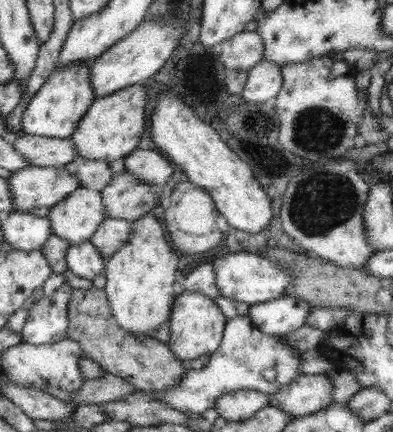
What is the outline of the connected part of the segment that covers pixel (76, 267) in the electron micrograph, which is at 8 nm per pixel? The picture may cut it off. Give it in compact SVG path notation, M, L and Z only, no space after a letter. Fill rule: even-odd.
M90 241L80 245L71 245L66 250L67 269L76 276L88 280L94 280L94 278L103 274L105 261L106 259L102 257L102 253Z

